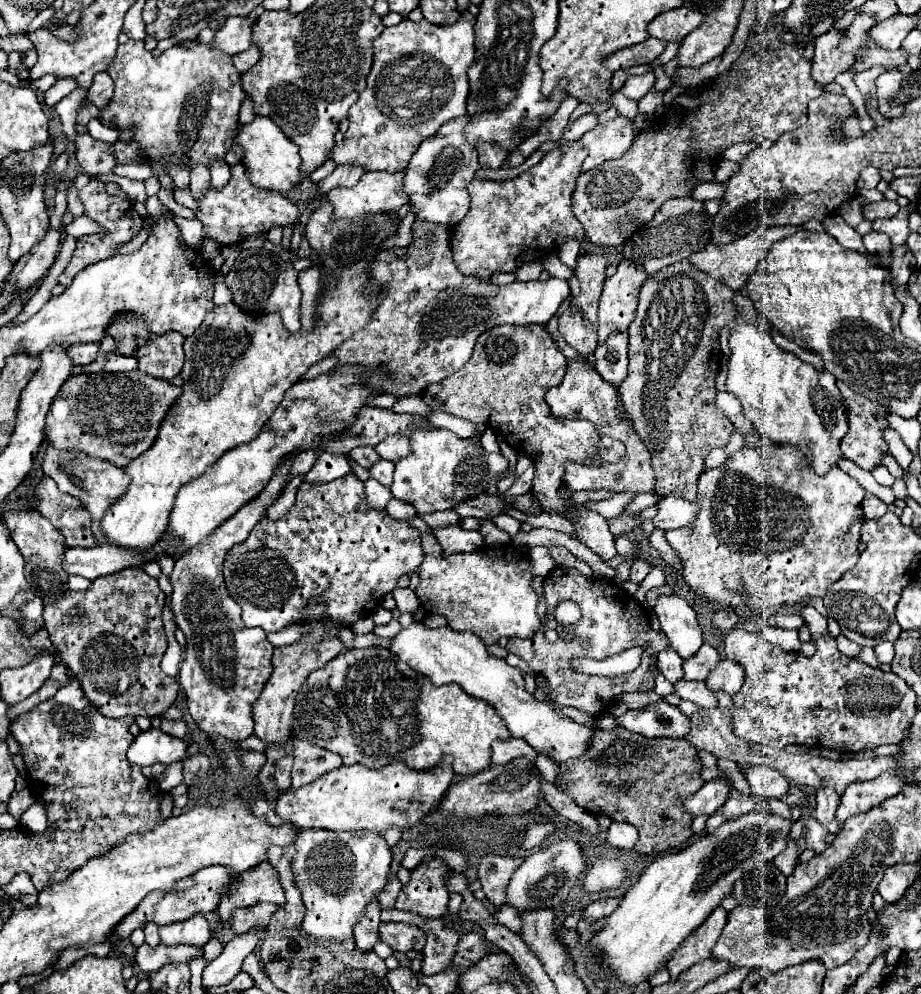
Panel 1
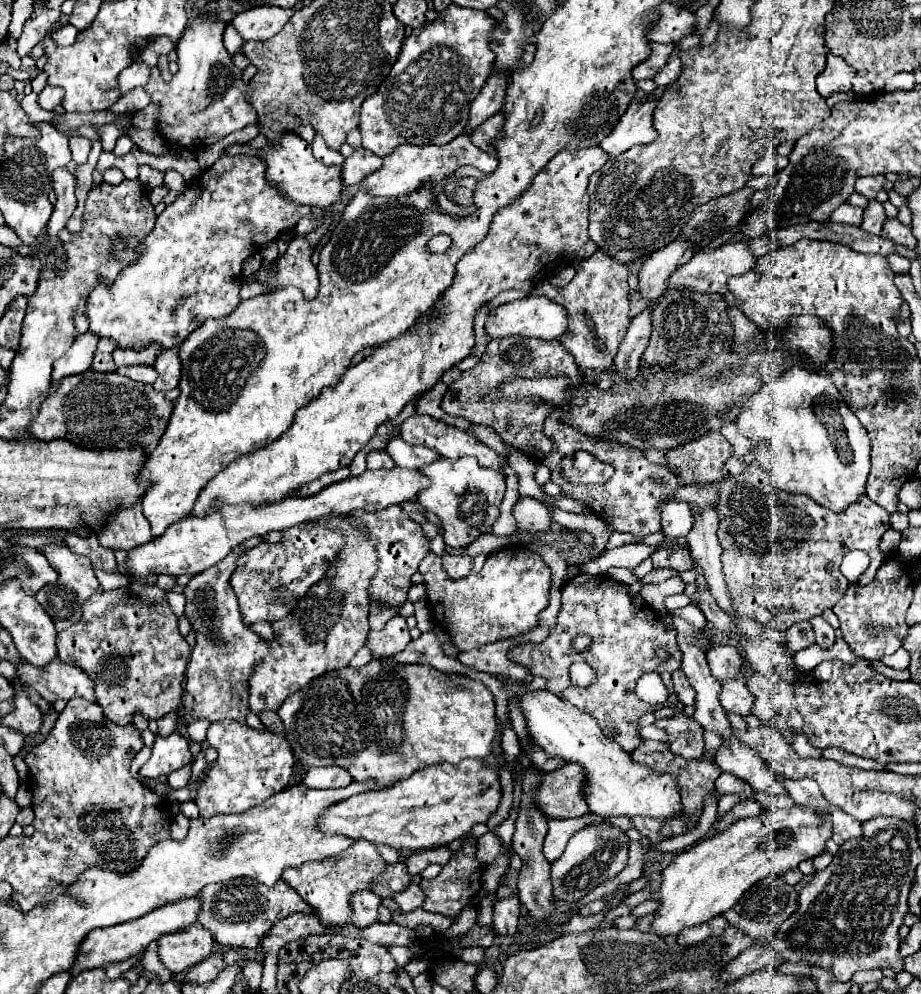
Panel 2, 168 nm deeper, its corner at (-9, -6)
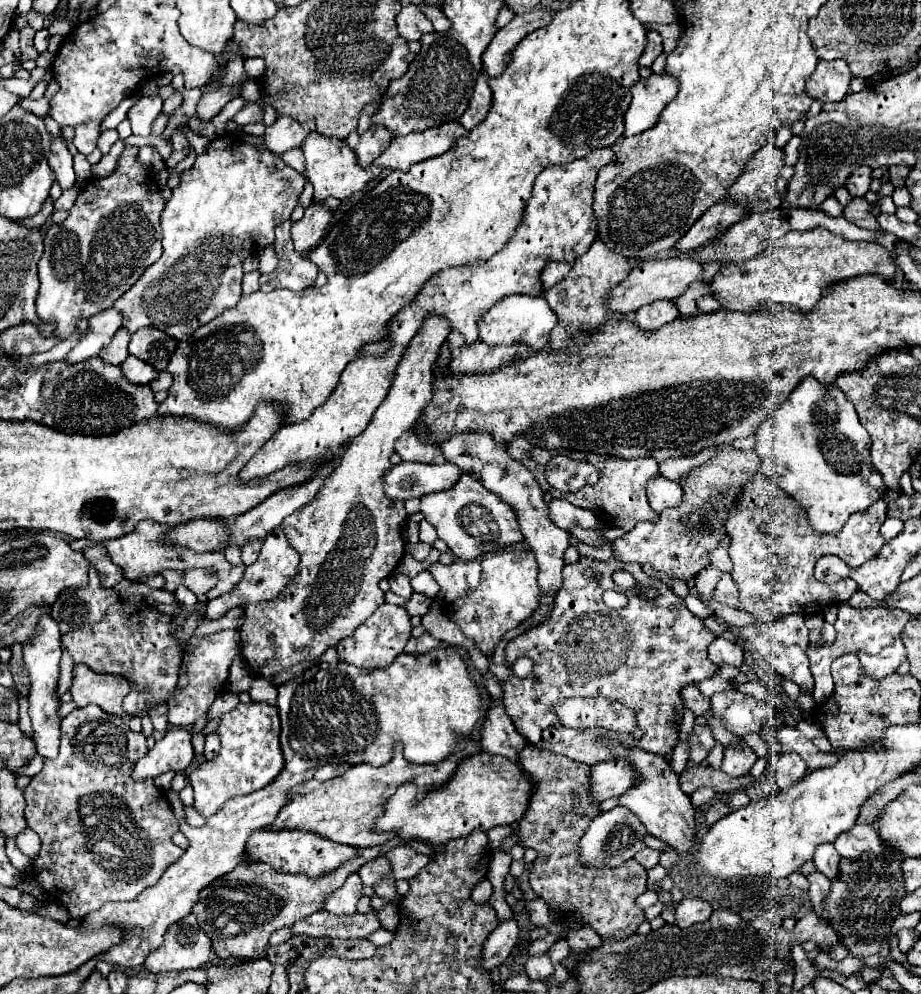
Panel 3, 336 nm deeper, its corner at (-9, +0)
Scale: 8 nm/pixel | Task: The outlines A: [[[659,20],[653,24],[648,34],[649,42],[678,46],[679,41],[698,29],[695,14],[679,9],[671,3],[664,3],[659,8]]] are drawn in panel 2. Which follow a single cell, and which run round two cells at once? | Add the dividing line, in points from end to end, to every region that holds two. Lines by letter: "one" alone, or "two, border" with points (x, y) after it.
A: one

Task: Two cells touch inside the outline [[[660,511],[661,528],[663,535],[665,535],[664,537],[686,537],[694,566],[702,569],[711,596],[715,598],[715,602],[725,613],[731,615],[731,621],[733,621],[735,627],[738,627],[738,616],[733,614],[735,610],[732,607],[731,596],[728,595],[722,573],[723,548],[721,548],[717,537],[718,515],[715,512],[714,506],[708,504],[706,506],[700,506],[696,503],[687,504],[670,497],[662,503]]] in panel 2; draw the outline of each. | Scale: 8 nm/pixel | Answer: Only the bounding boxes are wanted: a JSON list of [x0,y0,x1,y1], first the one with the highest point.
[[661,497,694,537],[686,503,738,627]]

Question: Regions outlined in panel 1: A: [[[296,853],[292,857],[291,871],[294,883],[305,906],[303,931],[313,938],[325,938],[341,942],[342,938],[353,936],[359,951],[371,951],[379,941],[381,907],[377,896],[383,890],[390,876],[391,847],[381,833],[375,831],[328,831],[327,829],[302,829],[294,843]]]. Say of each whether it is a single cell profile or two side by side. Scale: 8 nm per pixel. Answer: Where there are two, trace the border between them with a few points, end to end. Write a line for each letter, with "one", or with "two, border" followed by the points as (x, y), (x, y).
A: two, border (376, 900), (373, 899), (363, 909), (352, 928), (353, 935)

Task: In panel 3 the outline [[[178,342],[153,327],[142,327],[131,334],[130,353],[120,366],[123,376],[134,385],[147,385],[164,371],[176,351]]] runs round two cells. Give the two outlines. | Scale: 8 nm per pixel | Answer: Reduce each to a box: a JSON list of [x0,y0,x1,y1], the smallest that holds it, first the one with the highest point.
[[128,327,178,372],[120,354,159,385]]

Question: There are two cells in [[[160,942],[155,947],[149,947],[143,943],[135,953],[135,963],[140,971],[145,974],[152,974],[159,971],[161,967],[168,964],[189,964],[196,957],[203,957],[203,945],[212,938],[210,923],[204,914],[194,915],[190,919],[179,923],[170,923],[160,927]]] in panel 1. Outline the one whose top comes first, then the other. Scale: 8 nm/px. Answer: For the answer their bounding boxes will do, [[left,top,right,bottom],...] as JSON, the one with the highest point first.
[[160,914,212,947],[135,942,203,975]]

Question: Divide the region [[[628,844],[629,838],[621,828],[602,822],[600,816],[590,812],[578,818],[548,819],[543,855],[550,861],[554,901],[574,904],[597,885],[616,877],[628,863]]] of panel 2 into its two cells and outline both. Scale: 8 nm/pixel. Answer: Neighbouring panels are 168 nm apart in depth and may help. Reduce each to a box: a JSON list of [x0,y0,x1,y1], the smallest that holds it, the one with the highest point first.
[[543,812,601,862],[550,822,629,904]]

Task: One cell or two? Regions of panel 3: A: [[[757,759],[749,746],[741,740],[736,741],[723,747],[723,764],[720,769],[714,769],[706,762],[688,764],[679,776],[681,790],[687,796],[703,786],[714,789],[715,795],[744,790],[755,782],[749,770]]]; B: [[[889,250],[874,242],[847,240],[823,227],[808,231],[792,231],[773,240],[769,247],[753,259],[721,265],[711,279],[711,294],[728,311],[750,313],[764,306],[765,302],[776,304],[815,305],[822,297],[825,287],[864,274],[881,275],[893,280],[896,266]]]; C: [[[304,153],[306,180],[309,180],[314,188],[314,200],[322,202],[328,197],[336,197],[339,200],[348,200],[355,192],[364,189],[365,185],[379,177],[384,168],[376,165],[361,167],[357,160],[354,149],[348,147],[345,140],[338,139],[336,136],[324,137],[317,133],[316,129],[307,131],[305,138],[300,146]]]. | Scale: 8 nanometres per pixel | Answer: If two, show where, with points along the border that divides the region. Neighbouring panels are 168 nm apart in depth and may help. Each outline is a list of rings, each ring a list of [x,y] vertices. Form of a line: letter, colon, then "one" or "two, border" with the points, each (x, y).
A: two, border (720, 769), (731, 776), (749, 775)
B: one
C: one

